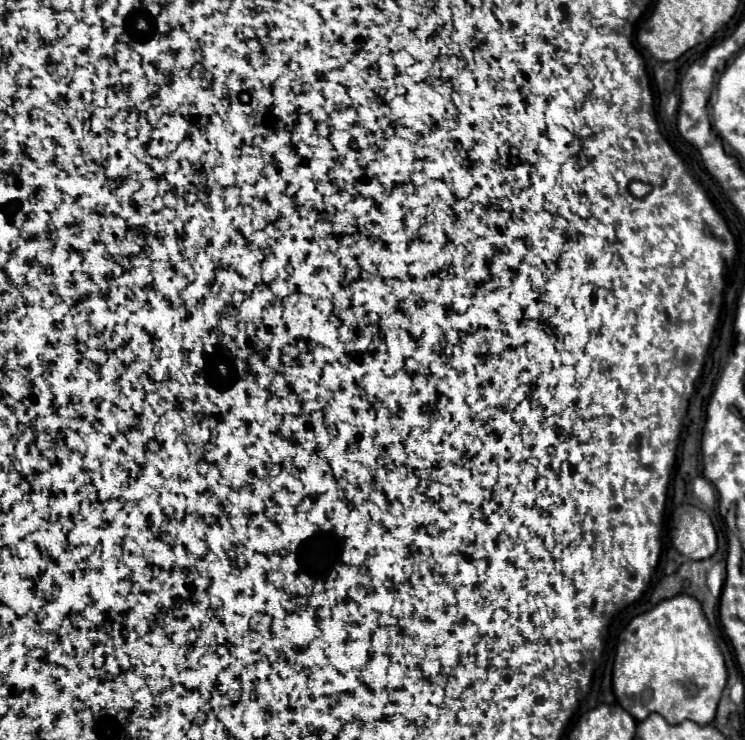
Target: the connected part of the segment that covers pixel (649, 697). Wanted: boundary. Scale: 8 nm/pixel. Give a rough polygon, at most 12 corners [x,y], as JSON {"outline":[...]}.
{"outline":[[694,596],[620,634],[612,686],[636,720],[710,724],[726,666]]}

